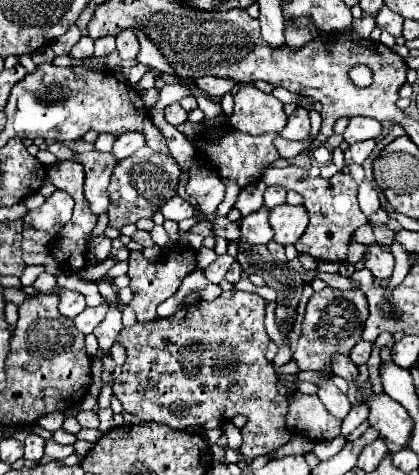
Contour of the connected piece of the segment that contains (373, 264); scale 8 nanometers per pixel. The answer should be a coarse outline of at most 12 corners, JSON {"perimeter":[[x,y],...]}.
{"perimeter":[[370,243],[364,267],[376,279],[388,279],[394,271],[390,245]]}

